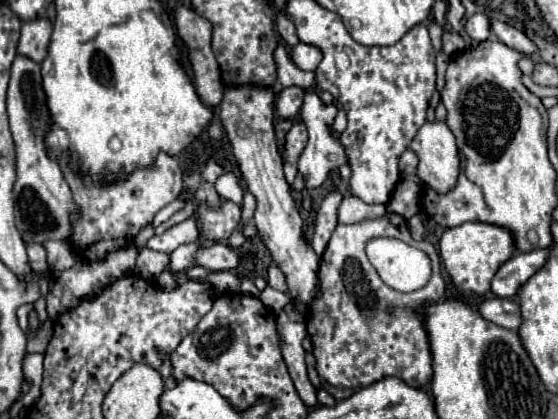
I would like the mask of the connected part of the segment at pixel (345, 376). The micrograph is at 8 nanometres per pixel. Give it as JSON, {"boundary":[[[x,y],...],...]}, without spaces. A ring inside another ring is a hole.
{"boundary":[[[386,213],[375,220],[340,224],[320,258],[320,296],[316,302],[310,302],[310,312],[306,312],[306,330],[314,346],[318,376],[336,388],[352,390],[388,376],[396,376],[412,388],[424,388],[432,380],[432,352],[420,308],[424,302],[440,302],[444,298],[446,283],[441,266],[430,242],[414,244],[402,216]],[[374,236],[400,238],[406,244],[424,250],[432,260],[430,282],[422,290],[408,294],[386,286],[364,252],[366,242]]]}

